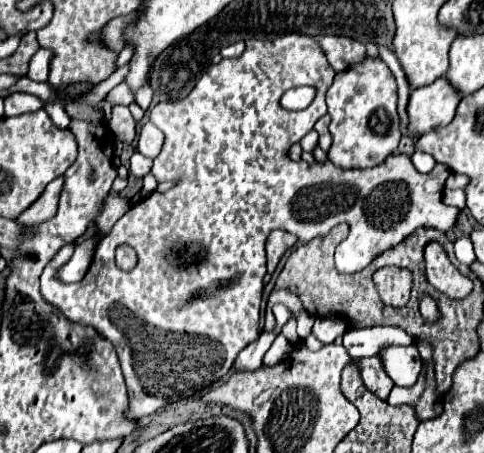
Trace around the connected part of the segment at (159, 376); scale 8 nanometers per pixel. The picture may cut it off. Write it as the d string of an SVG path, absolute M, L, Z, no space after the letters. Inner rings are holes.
M283 35L277 39L247 39L245 41L245 51L243 55L239 55L237 59L223 59L217 65L211 65L203 77L197 81L197 85L193 87L193 91L189 93L189 97L185 97L183 101L175 101L175 103L159 103L151 109L151 121L165 133L165 145L163 151L159 153L159 157L153 161L155 165L152 166L151 173L155 173L155 177L159 177L159 181L165 179L179 179L179 183L165 191L165 193L151 193L149 197L141 199L137 205L133 205L133 211L127 211L111 229L111 233L99 243L99 247L95 249L91 267L87 271L87 275L83 277L83 281L73 284L64 284L58 281L56 275L59 267L64 265L75 250L75 243L63 246L51 259L51 263L45 267L43 275L41 275L41 295L43 299L53 305L55 309L59 309L71 323L77 325L85 325L85 327L93 327L95 331L99 331L99 335L103 335L107 341L111 341L115 345L115 351L121 359L121 369L123 369L123 377L127 383L127 393L129 393L129 409L127 409L127 417L137 421L145 415L155 413L157 409L165 407L171 401L183 399L187 395L193 395L195 391L201 391L205 387L209 387L211 383L219 381L221 377L225 377L237 357L237 353L247 347L251 341L255 341L259 337L259 303L261 303L261 289L263 289L263 277L265 277L265 239L273 229L283 229L283 231L291 231L293 235L297 235L302 242L307 243L317 237L317 235L327 235L335 225L339 223L349 223L351 233L347 235L347 252L342 252L342 256L334 256L335 266L341 273L357 273L361 269L365 269L377 255L381 255L383 251L395 247L397 243L401 243L405 237L409 237L415 229L419 227L433 227L433 229L441 229L441 231L453 231L453 225L457 221L459 209L457 207L449 207L443 205L443 183L447 179L447 175L451 171L447 171L449 167L443 167L441 163L437 163L433 167L431 173L421 175L415 171L411 159L407 155L401 153L393 153L391 157L385 159L385 163L377 165L377 167L367 169L341 169L335 167L329 159L325 163L309 163L299 160L291 161L289 159L289 147L297 141L301 141L303 135L307 135L313 125L317 123L317 119L321 119L327 113L327 105L325 105L325 93L331 87L335 77L333 67L327 63L327 57L323 55L323 49L315 43L313 35ZM299 85L309 85L317 91L313 103L303 109L303 111L285 111L279 105L281 95L291 89L291 87L299 87ZM119 245L131 245L137 253L137 265L131 271L121 271L115 267L115 249ZM161 325L187 325L187 331L163 331L161 333ZM181 335L189 335L189 337L207 337L209 341L181 341Z

